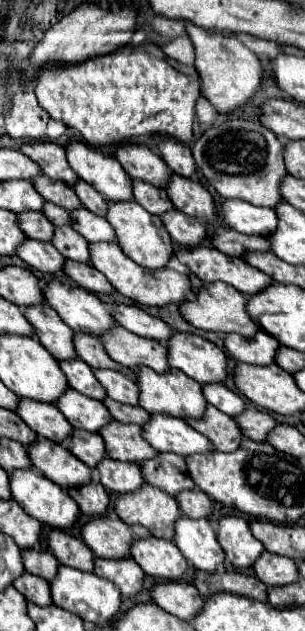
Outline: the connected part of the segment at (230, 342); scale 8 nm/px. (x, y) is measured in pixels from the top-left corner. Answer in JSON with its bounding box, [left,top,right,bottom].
[225,329,279,365]

